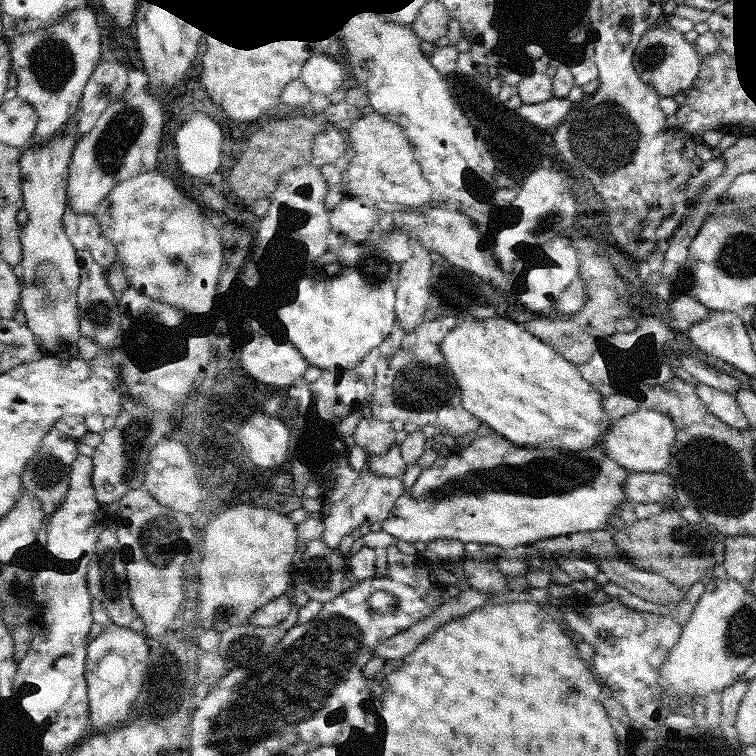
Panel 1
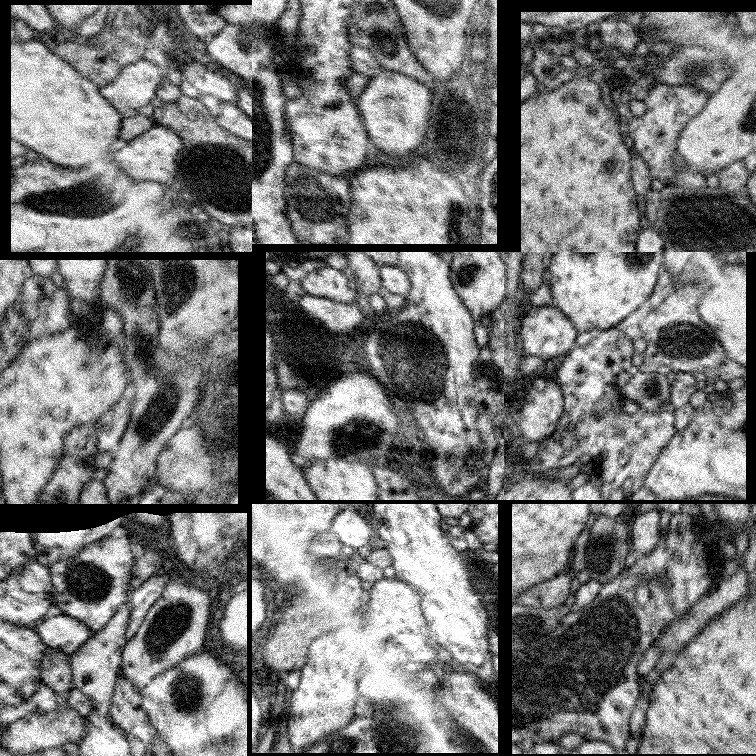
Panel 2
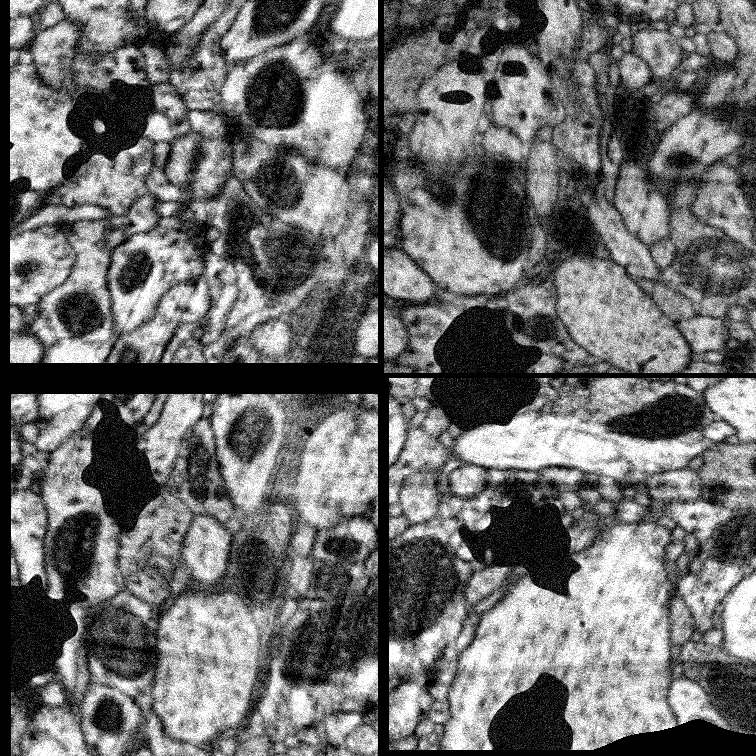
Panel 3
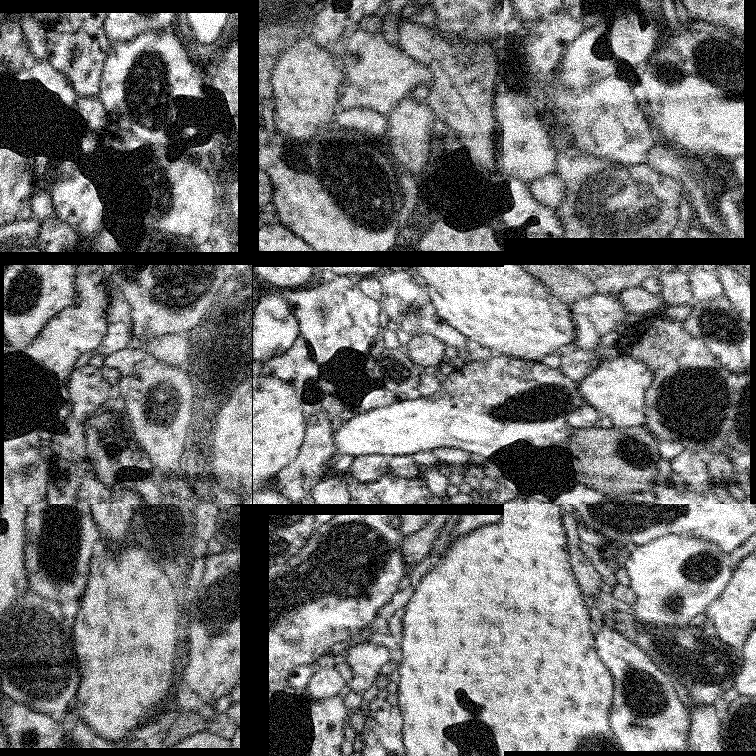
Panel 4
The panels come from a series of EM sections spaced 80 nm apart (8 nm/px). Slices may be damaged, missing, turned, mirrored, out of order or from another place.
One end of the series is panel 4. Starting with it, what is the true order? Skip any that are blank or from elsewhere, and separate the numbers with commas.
4, 3, 2, 1

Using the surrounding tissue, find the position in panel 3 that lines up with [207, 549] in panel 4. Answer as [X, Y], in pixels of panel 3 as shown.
[300, 593]

